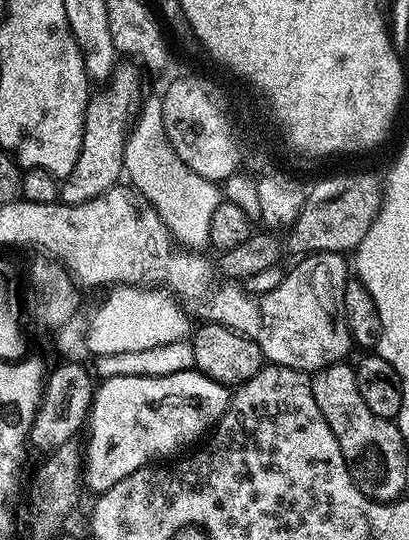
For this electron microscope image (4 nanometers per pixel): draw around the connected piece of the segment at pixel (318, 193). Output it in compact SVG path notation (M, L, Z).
M334 175L307 190L302 212L289 232L298 253L350 253L364 241L364 233L382 207L383 184L374 175Z

